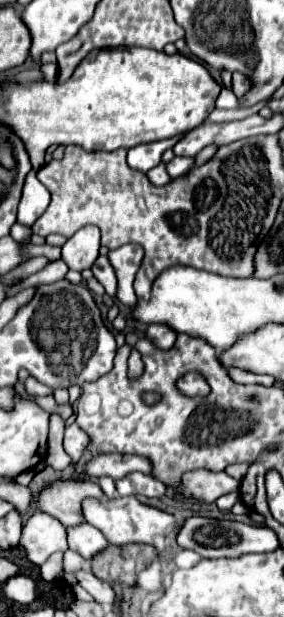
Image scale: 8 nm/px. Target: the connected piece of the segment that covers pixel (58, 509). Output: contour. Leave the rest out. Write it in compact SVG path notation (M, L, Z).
M57 479L43 485L35 497L35 505L39 511L59 519L65 527L73 527L85 521L81 517L81 501L85 497L103 497L103 491L93 481Z

